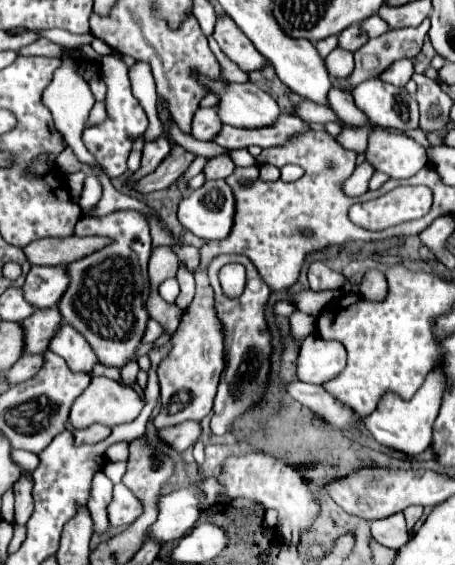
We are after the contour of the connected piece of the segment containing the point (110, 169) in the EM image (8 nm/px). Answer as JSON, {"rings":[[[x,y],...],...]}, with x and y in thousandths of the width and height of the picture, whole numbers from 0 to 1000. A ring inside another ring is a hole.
{"rings":[[[251,97],[224,101],[224,140],[237,150],[237,168],[233,168],[233,179],[229,179],[237,207],[220,221],[189,225],[189,232],[180,235],[180,250],[185,250],[189,264],[207,274],[211,288],[229,299],[229,306],[242,317],[255,317],[255,313],[264,313],[281,303],[277,281],[290,267],[295,246],[308,242],[325,228],[325,207],[321,207],[312,186],[303,182],[303,175],[286,161],[281,119],[264,101],[251,101]]]}

